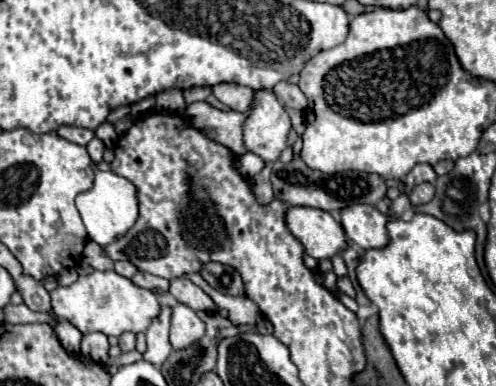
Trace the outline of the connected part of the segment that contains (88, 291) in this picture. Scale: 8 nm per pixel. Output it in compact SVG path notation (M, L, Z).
M92 271L90 275L80 275L68 287L56 287L50 291L52 313L60 321L72 323L80 333L100 331L108 337L120 337L122 333L142 333L148 329L152 319L160 313L162 305L158 297L142 287L136 287L130 279L116 275L114 271Z

